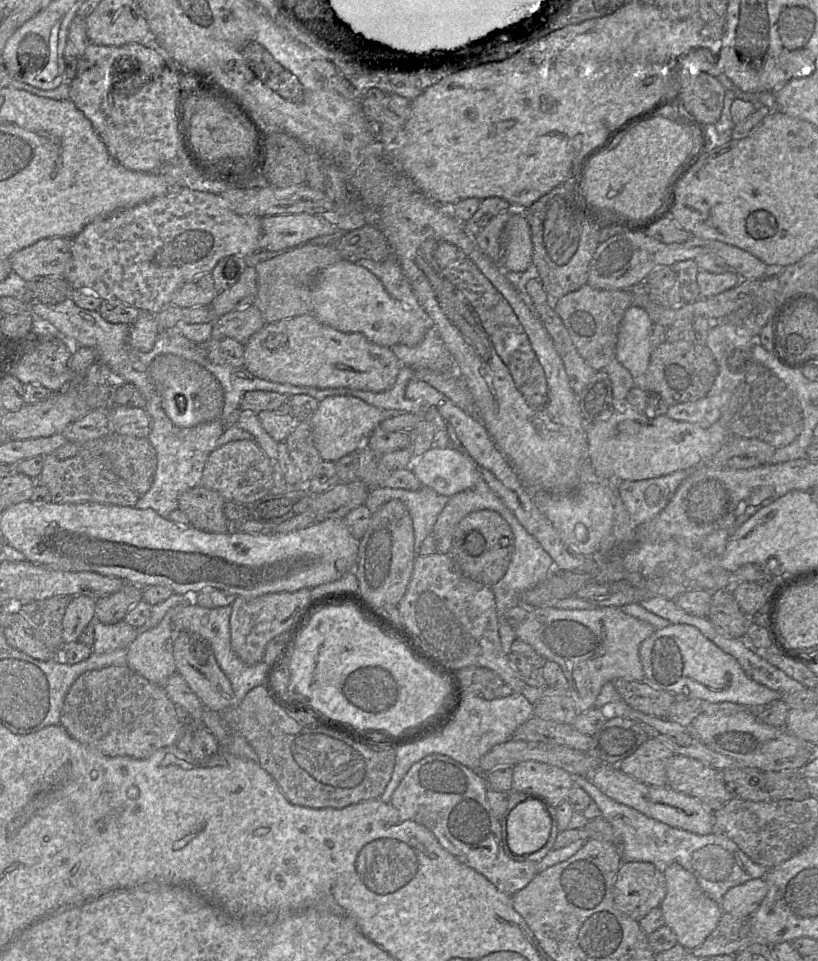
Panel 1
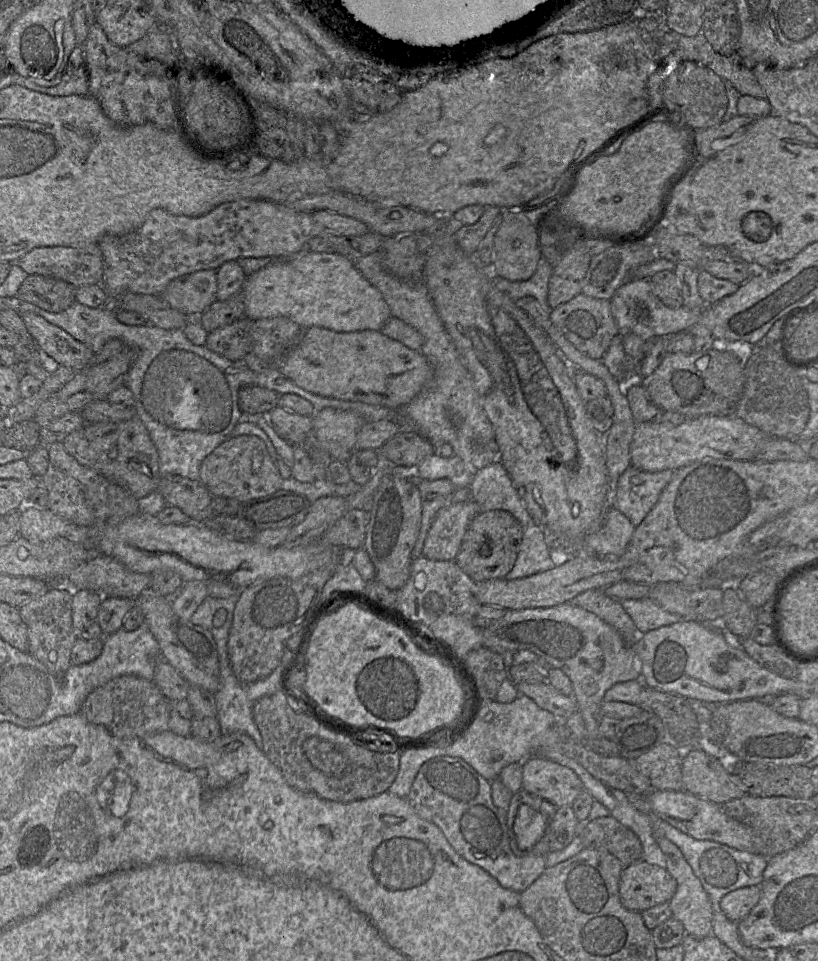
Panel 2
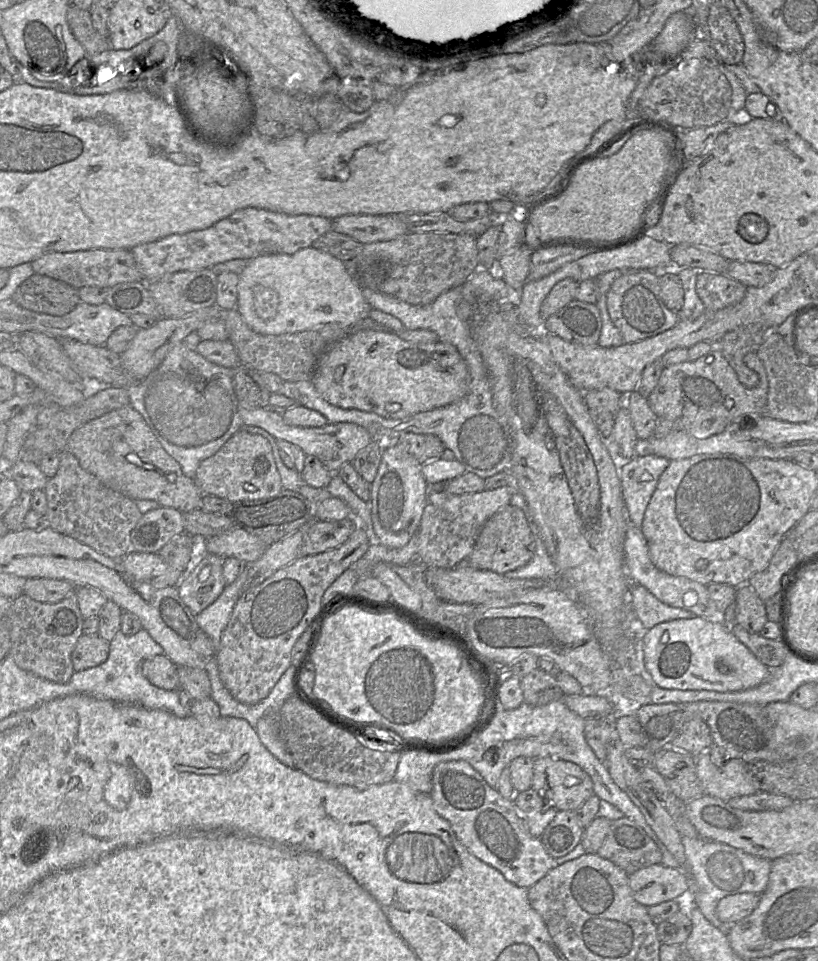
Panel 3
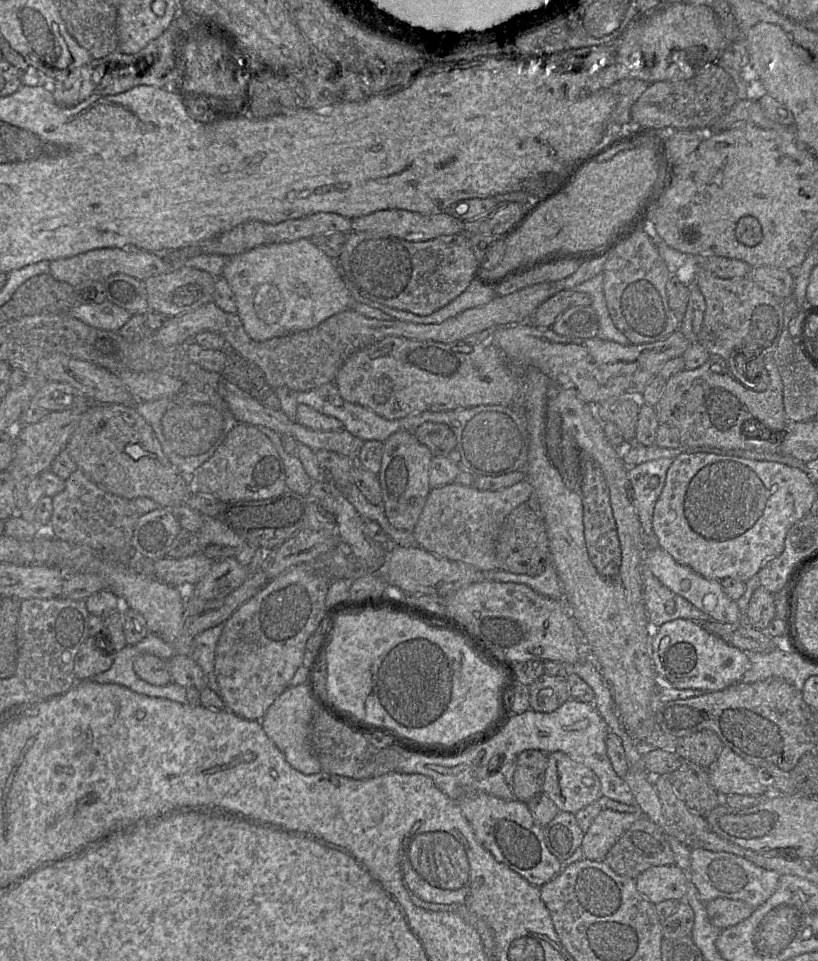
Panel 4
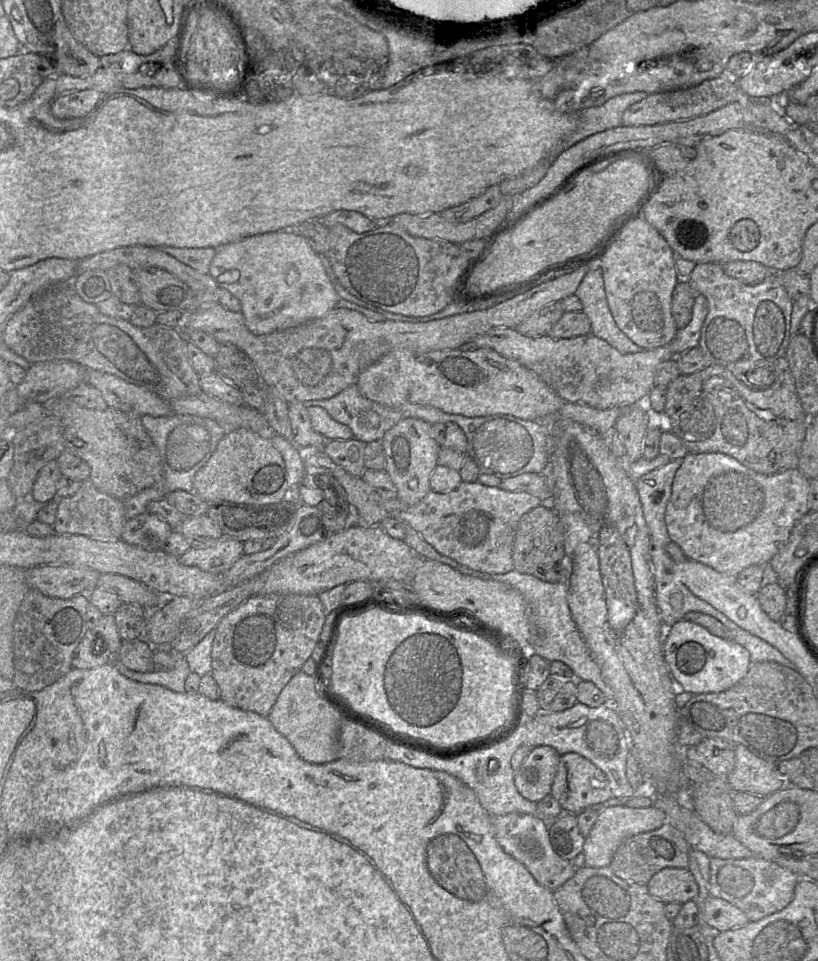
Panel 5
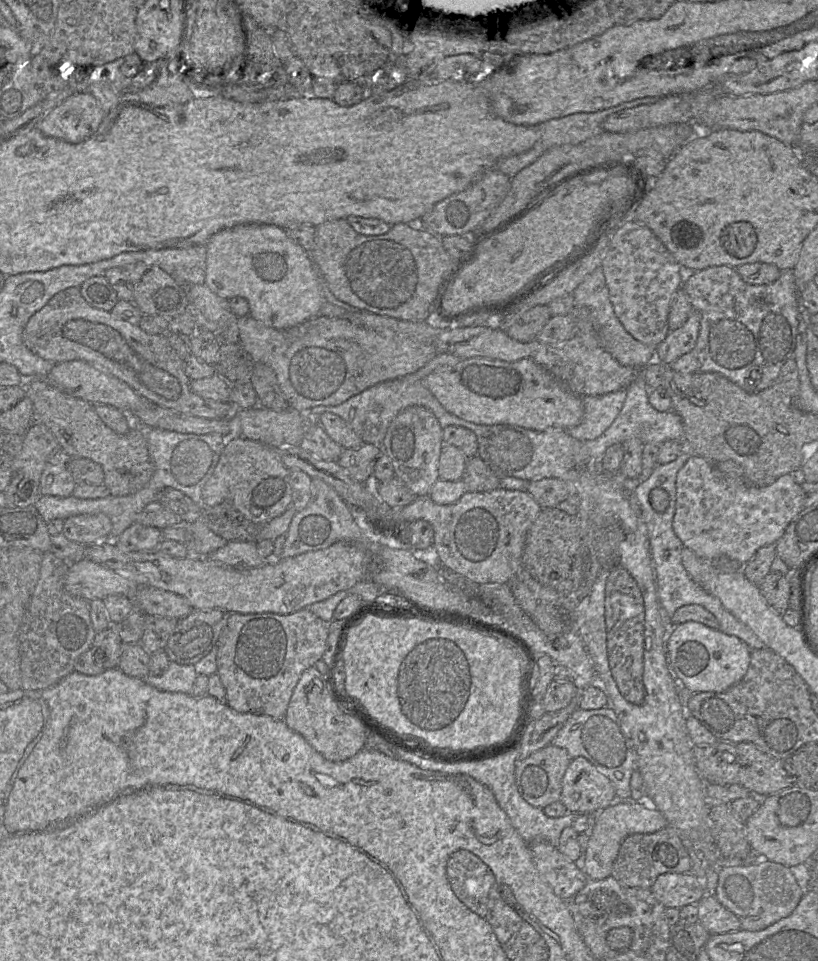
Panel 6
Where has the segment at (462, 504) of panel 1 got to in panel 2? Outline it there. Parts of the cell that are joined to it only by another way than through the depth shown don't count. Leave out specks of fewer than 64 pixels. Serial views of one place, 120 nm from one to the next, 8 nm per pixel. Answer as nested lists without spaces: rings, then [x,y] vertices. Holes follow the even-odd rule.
[[[500,461],[472,471],[467,487],[470,500],[478,505],[480,513],[504,509],[525,524],[527,518],[532,518]]]

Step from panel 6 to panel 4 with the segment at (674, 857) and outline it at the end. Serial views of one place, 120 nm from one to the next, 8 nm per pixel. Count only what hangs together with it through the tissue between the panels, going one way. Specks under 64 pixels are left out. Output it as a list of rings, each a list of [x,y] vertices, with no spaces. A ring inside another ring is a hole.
[[[642,816],[611,847],[605,857],[605,862],[617,874],[636,879],[651,867],[675,864],[675,859],[664,830],[648,817]]]

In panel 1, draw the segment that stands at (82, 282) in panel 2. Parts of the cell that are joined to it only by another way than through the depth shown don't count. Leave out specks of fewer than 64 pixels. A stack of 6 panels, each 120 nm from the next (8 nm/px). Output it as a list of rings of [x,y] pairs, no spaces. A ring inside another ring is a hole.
[[[72,237],[44,238],[14,253],[8,259],[12,271],[23,280],[65,276],[71,269]]]

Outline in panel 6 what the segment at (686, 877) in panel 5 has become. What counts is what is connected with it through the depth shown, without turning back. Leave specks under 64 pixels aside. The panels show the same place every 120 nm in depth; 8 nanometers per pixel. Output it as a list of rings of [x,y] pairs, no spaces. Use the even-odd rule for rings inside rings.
[[[689,872],[661,874],[651,891],[666,908],[680,909],[688,904],[698,904],[705,896],[697,877]]]

